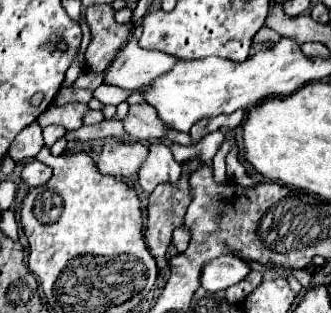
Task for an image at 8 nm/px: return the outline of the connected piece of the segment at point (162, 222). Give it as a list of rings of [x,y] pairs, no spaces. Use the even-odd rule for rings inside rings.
[[[191,157],[189,161],[185,161],[181,167],[183,167],[183,173],[181,173],[181,179],[173,185],[173,183],[161,183],[151,195],[149,195],[149,209],[147,209],[147,227],[145,227],[145,241],[147,241],[147,247],[151,251],[151,255],[155,255],[157,259],[157,266],[159,273],[163,275],[163,280],[166,283],[170,277],[170,268],[168,262],[165,261],[165,251],[167,247],[171,245],[171,235],[177,227],[183,225],[183,217],[185,217],[185,211],[191,203],[191,185],[189,185],[189,175],[201,165],[201,159],[199,157]]]

